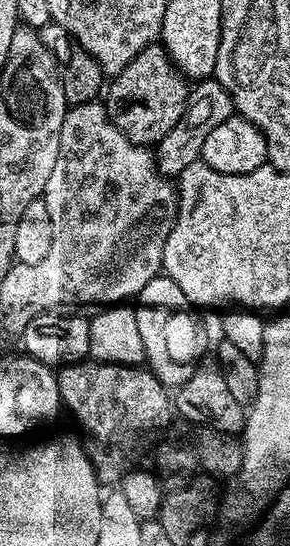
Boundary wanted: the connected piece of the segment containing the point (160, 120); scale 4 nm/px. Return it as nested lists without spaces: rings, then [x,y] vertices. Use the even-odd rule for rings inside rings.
[[[161,42],[149,43],[118,75],[109,80],[108,90],[104,95],[104,106],[110,112],[110,119],[125,135],[139,145],[157,145],[168,132],[180,121],[180,117],[186,111],[186,105],[190,98],[191,88],[187,80],[176,70],[170,61],[170,54],[166,52]]]

